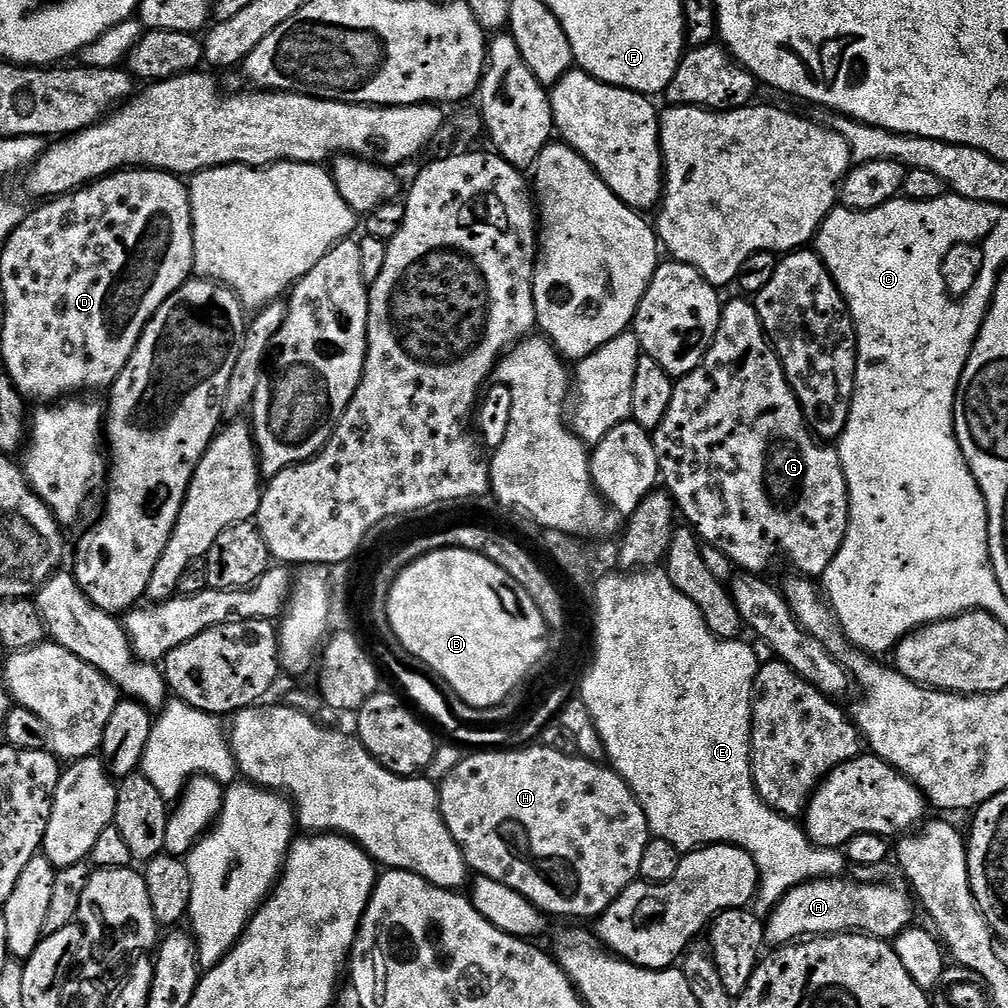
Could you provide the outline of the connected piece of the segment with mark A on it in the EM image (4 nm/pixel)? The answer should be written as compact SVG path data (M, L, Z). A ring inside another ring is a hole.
M809 878L805 884L789 889L767 913L767 943L783 946L801 938L835 936L841 932L859 932L891 941L913 923L914 900L907 891L904 893L892 884L859 884L856 880L840 879Z

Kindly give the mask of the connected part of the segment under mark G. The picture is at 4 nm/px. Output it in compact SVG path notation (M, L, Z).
M740 298L744 300L732 300L723 305L720 309L720 325L718 326L718 334L714 338L714 342L709 346L708 352L702 358L702 362L699 366L692 371L688 376L681 376L675 381L676 389L674 390L674 398L670 398L670 408L666 410L666 416L662 418L662 422L656 427L655 432L651 433L652 441L654 442L654 450L658 454L658 466L660 467L660 480L663 487L671 494L673 500L676 502L676 506L681 517L684 516L687 523L690 525L693 532L700 537L701 541L705 545L713 548L721 548L726 554L726 558L730 558L730 562L740 572L750 572L753 574L768 574L768 571L775 566L779 560L788 559L794 567L797 568L799 575L804 578L820 578L823 577L824 572L830 566L830 562L834 562L834 558L838 554L838 550L842 546L842 542L846 538L846 530L848 529L848 515L850 514L850 502L848 501L848 483L846 482L846 474L842 470L842 462L840 461L839 451L835 447L829 446L827 443L821 442L812 429L809 428L806 418L804 417L804 411L802 406L798 402L798 398L794 394L794 390L788 384L788 379L784 373L784 367L781 366L780 360L776 357L776 351L772 348L772 345L768 343L768 338L764 334L764 327L760 321L760 316L756 312L755 303L748 298Z

